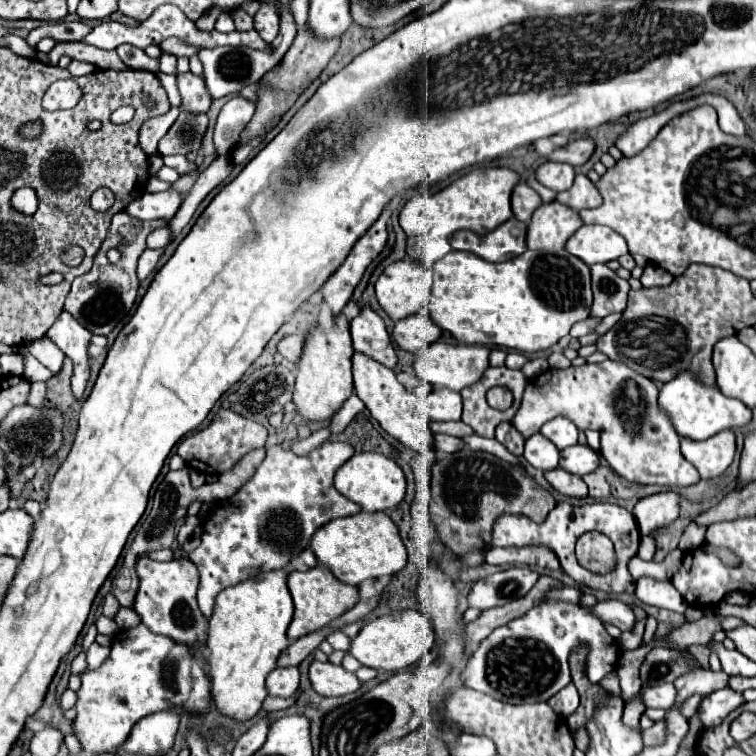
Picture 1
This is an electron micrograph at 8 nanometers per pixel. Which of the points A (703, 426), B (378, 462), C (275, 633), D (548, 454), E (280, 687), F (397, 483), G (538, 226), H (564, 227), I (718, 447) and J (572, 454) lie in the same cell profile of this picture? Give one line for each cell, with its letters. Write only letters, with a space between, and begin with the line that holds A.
A
B F
C
D
E
G H
I
J

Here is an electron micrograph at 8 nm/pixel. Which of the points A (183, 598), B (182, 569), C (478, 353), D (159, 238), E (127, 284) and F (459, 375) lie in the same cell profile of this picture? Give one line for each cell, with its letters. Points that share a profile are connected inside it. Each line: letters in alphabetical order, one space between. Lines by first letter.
A B
C F
D
E

